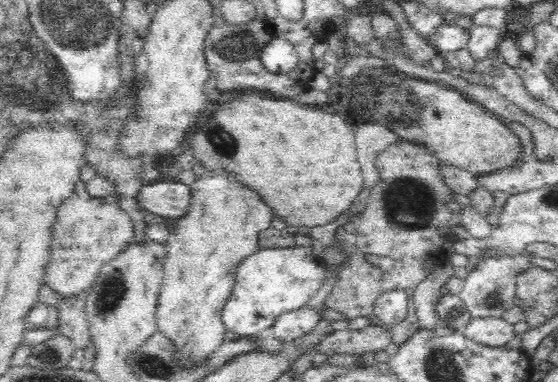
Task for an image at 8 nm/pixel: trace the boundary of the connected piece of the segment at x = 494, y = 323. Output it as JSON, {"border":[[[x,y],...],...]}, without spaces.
{"border":[[[502,317],[471,319],[462,334],[469,340],[488,347],[505,347],[515,337],[513,324]]]}

